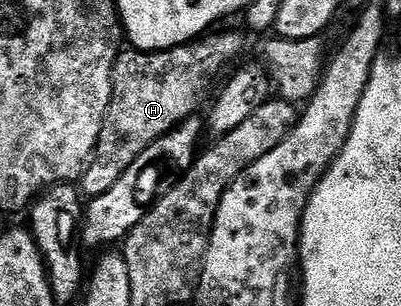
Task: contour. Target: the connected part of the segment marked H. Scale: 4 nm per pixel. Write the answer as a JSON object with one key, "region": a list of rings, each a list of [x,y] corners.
{"region":[[[216,31],[163,52],[126,50],[119,55],[114,66],[114,101],[106,127],[90,167],[80,180],[87,197],[104,195],[148,146],[198,112],[222,67],[236,59],[246,44],[245,38],[234,32]]]}

